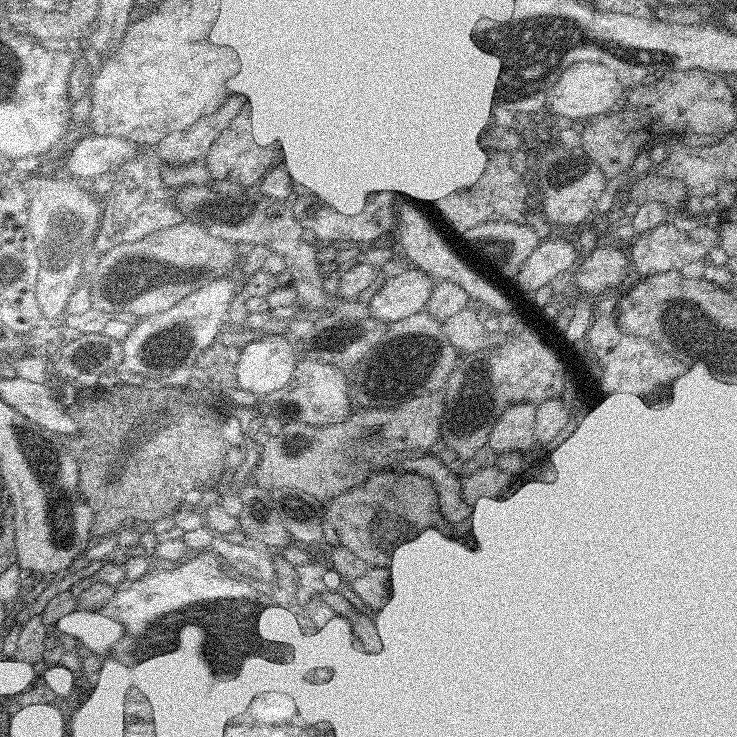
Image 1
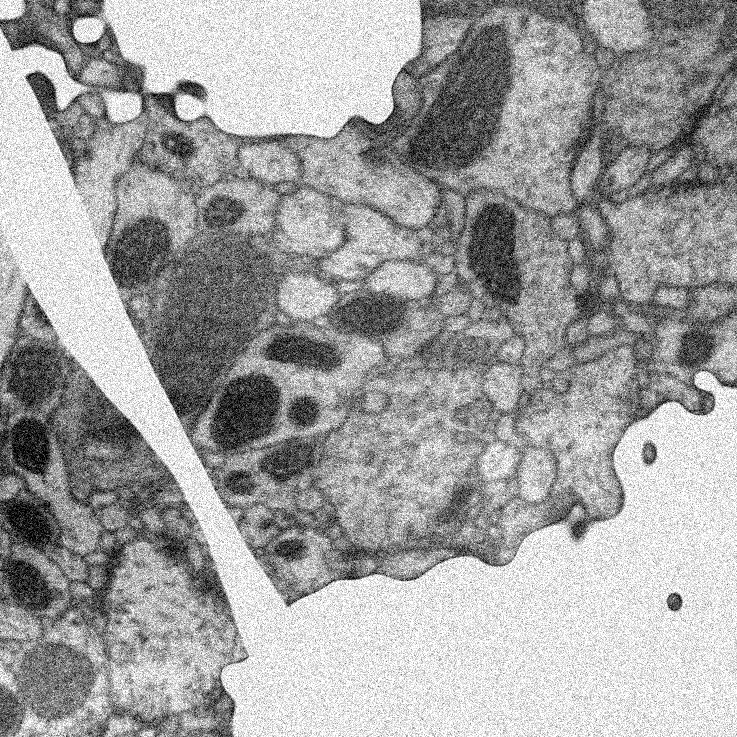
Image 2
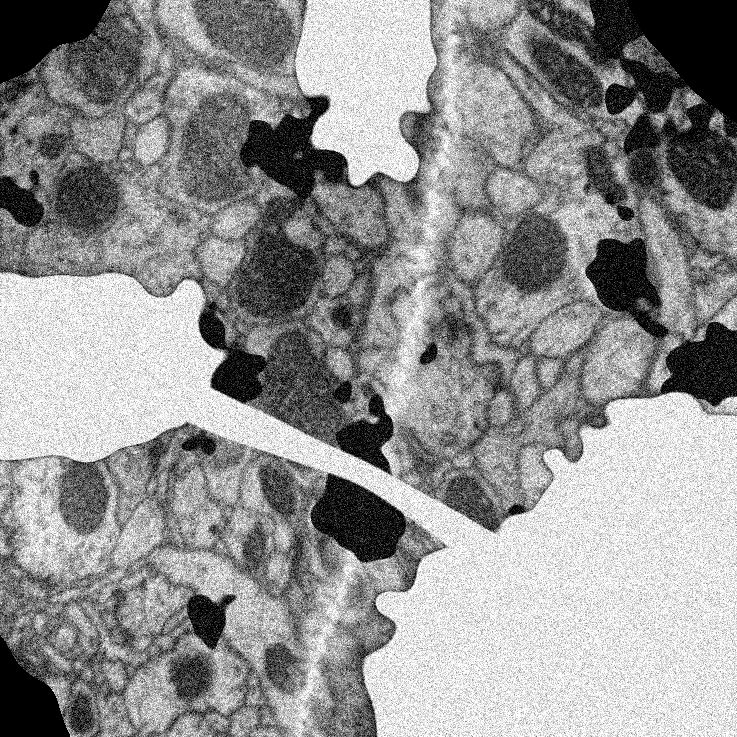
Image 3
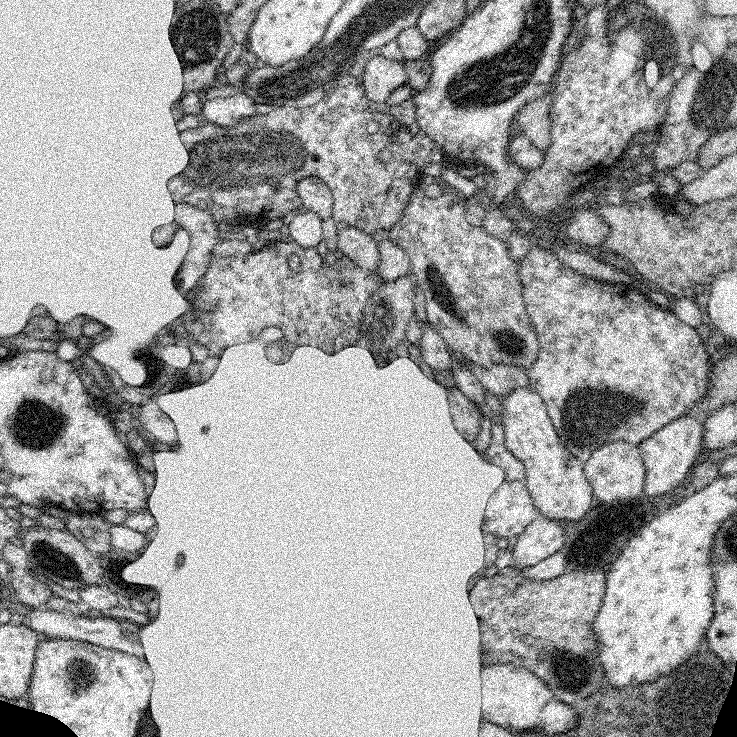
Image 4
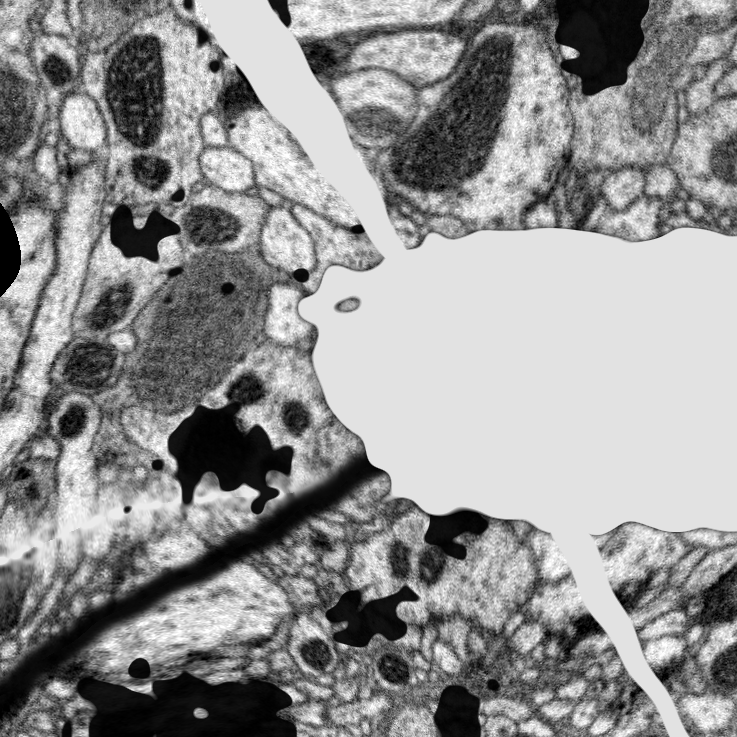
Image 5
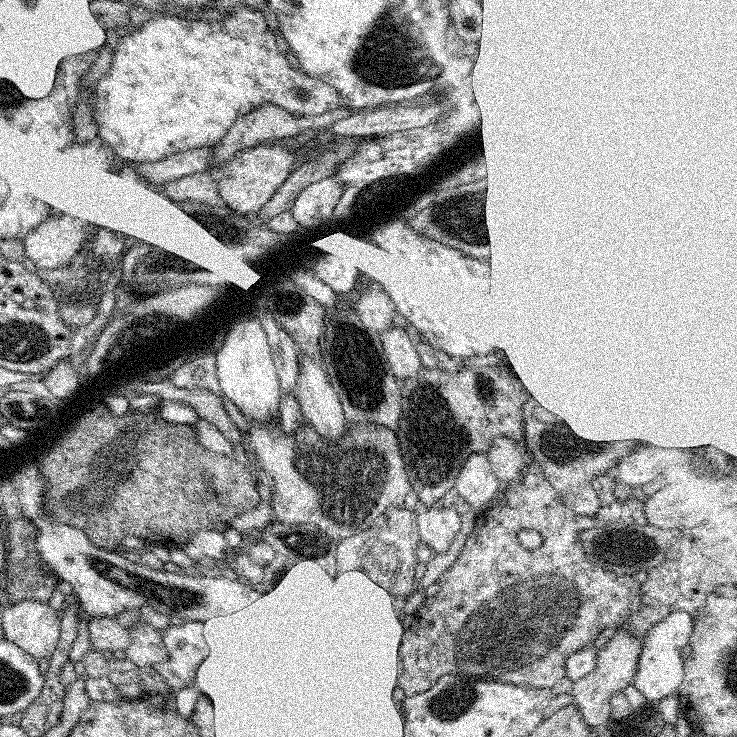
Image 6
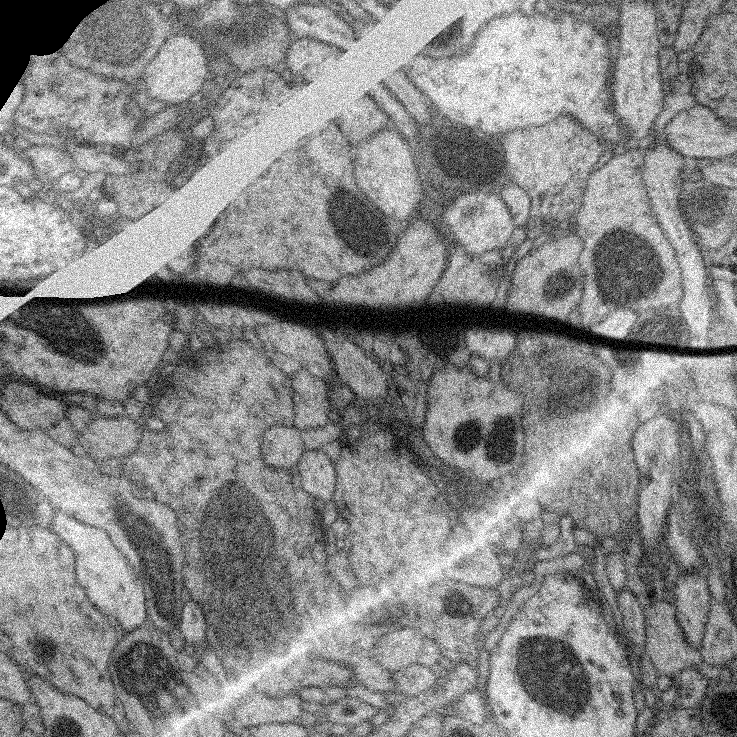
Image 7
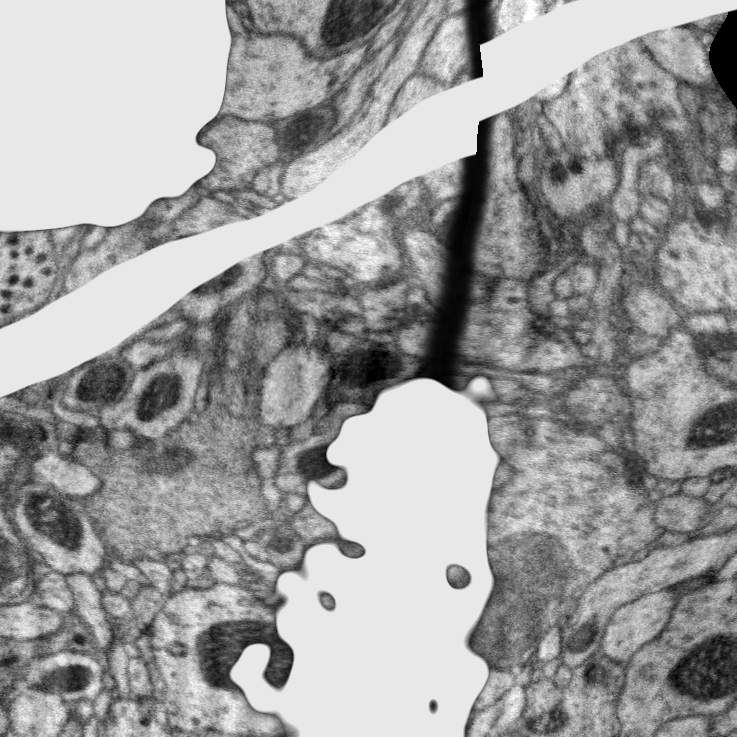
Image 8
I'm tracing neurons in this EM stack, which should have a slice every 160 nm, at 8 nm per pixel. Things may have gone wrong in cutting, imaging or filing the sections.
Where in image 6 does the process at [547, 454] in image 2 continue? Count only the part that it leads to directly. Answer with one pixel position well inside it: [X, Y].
[506, 458]

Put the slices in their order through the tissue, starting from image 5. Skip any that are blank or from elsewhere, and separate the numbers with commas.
5, 2, 4, 7, 8, 1, 6, 3

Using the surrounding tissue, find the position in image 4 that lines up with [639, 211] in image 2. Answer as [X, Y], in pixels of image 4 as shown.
[574, 203]

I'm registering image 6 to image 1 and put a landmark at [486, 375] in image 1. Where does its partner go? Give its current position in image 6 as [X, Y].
[430, 405]

